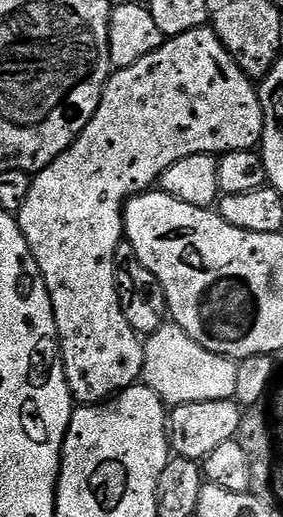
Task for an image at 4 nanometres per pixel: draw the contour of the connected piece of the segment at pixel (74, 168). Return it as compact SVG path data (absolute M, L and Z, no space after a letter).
M200 28L190 30L184 34L176 34L168 37L157 52L137 60L124 70L116 69L107 83L103 85L103 95L101 104L97 104L97 112L85 124L85 128L77 136L77 140L57 160L53 160L44 170L38 171L32 177L29 197L25 204L21 204L17 215L17 221L29 248L33 252L33 260L37 260L37 268L45 280L45 288L49 292L49 300L53 304L53 316L55 317L55 327L59 333L59 352L63 356L63 367L67 383L71 389L72 399L79 404L98 404L114 395L120 394L122 390L127 390L136 385L143 376L143 342L140 335L125 320L125 312L121 308L119 299L119 285L115 279L115 263L120 257L119 245L122 247L125 242L123 233L123 208L130 198L138 198L139 195L147 193L158 183L159 178L166 170L173 168L177 160L186 158L197 158L201 154L214 154L222 156L229 152L238 150L255 150L263 141L263 109L259 103L259 91L256 83L241 72L241 68L233 60L233 56L221 44L221 40L215 35L215 31L210 28Z

